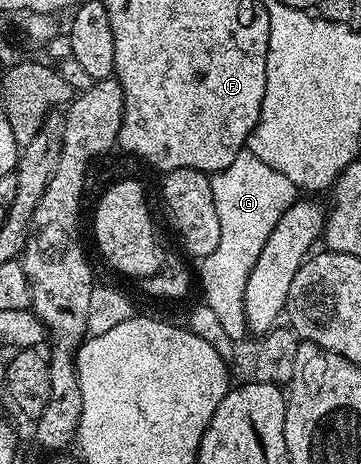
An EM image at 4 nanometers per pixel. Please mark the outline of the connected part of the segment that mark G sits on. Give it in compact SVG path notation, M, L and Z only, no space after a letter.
M244 150L225 166L225 170L211 176L213 202L217 206L217 219L221 222L221 242L213 254L198 261L197 284L203 287L202 298L208 308L217 314L222 329L234 342L239 342L247 332L249 321L243 309L249 274L277 222L285 210L295 203L297 189L285 174L265 166L257 154Z

